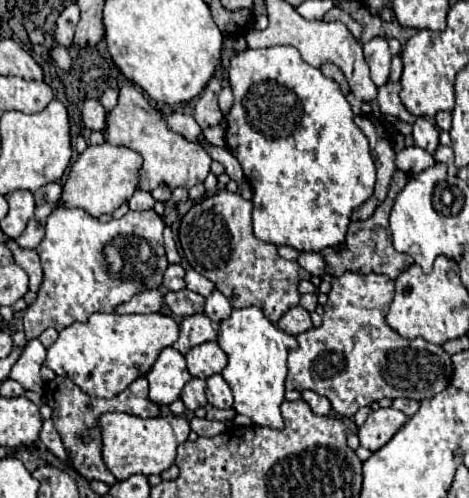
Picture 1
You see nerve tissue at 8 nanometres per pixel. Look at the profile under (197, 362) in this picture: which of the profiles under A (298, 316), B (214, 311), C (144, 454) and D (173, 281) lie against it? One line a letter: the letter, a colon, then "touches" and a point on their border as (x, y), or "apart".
A: apart
B: apart
C: apart
D: apart

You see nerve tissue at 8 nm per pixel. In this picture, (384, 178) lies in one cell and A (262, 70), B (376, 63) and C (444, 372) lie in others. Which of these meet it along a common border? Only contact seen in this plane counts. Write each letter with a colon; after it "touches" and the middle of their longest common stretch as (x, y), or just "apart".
A: touches (372, 161)
B: apart
C: apart

